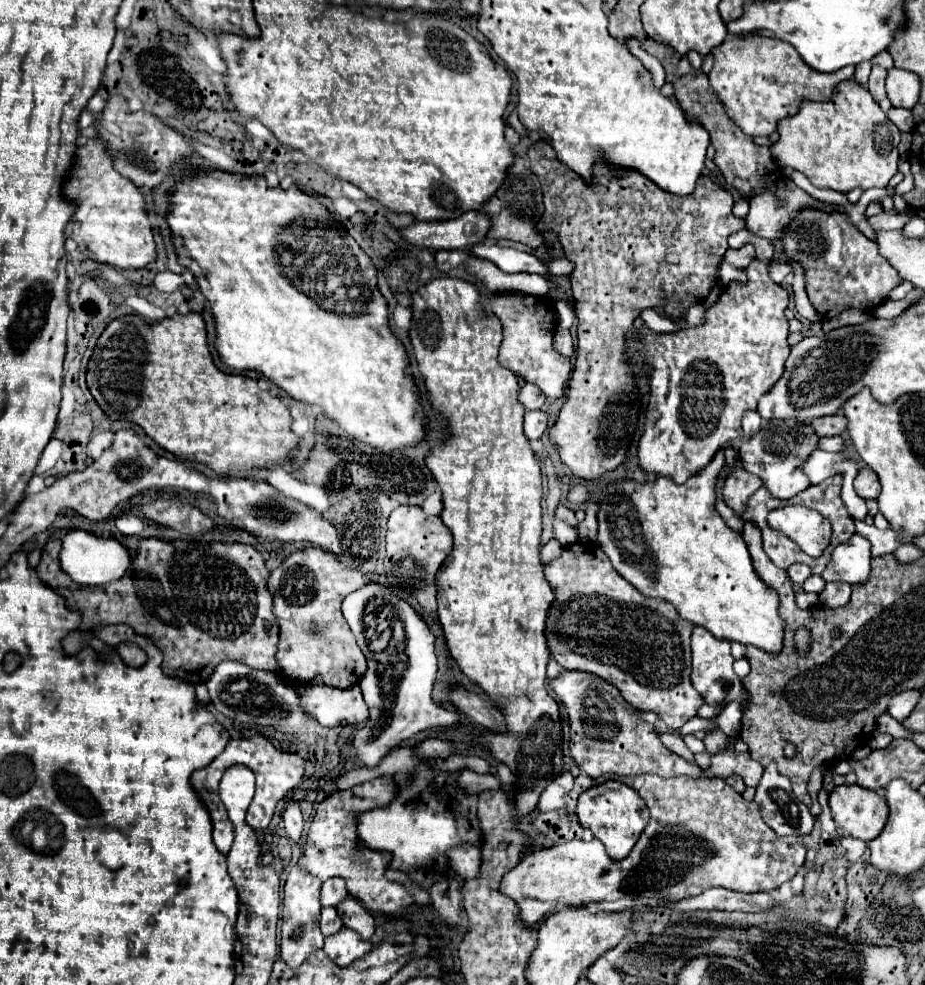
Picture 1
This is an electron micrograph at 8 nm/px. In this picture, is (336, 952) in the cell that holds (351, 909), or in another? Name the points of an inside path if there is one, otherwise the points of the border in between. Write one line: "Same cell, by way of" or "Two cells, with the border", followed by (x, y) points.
Two cells, with the border (344, 926), (347, 929), (352, 929), (353, 931), (355, 931), (355, 933), (358, 933), (359, 937), (361, 937), (363, 941), (370, 941)

